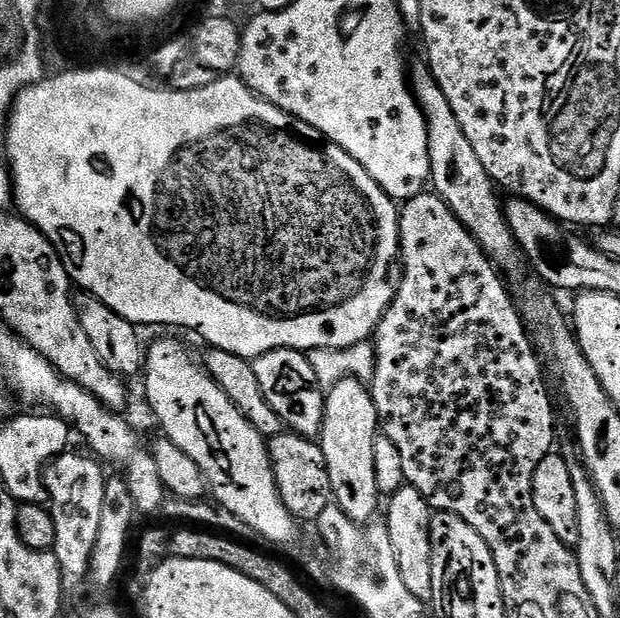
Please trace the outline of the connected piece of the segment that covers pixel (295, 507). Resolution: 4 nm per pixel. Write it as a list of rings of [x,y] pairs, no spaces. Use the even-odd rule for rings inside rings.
[[[284,433],[273,437],[267,444],[271,458],[271,468],[283,498],[283,504],[289,509],[294,519],[300,521],[318,521],[321,513],[332,506],[329,469],[325,465],[325,453],[314,438],[294,433]]]

